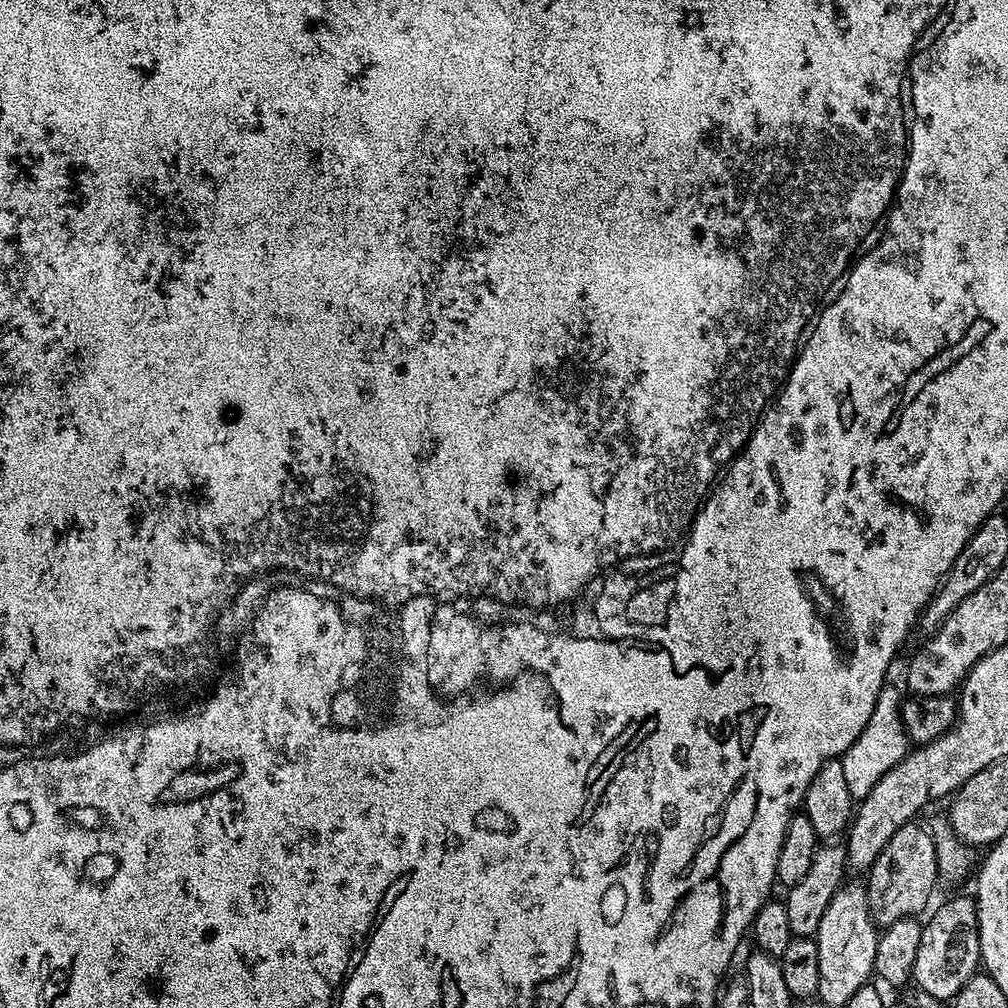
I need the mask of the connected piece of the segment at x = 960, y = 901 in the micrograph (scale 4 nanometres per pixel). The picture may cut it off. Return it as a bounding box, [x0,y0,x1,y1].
[912,895,981,1002]

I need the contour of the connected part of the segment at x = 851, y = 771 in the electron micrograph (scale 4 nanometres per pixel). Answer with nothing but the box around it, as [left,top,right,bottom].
[839,682,910,801]

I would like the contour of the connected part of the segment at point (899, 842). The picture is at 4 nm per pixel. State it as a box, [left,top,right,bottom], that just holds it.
[866,822,939,926]

